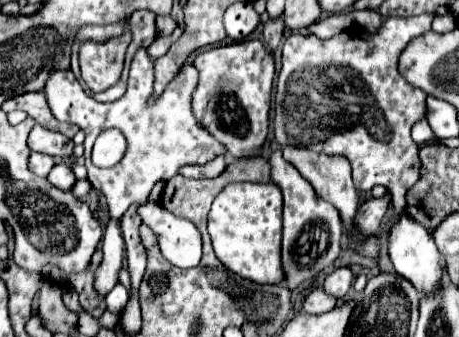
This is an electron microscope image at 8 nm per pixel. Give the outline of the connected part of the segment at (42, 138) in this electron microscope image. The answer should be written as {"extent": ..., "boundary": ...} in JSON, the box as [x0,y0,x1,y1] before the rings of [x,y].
{"extent":[29,125,73,159],"boundary":[[[35,125],[29,133],[29,149],[31,151],[37,151],[37,153],[45,153],[45,155],[51,155],[51,157],[57,157],[57,159],[63,159],[63,157],[69,157],[73,153],[73,139],[65,137],[63,133],[57,133],[57,131],[49,131],[41,125]]]}

